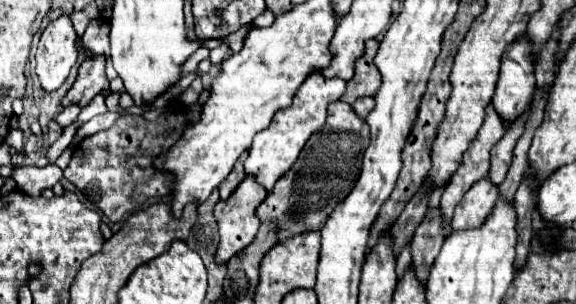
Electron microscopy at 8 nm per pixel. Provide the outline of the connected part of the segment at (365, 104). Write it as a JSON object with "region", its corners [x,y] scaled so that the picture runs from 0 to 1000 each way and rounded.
{"region":[[[630,319],[630,326],[620,326],[616,339],[613,339],[613,359],[620,365],[620,378],[623,385],[637,385],[637,372],[648,359],[648,345],[651,345],[651,332],[648,332],[648,319]]]}

